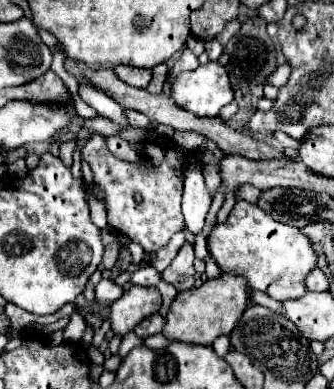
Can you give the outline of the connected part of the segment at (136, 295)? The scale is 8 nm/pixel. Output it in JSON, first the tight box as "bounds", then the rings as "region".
{"bounds":[111,285,161,335],"region":[[[131,285],[121,299],[111,305],[111,329],[115,335],[127,335],[145,317],[155,315],[161,307],[161,293],[157,287]]]}

